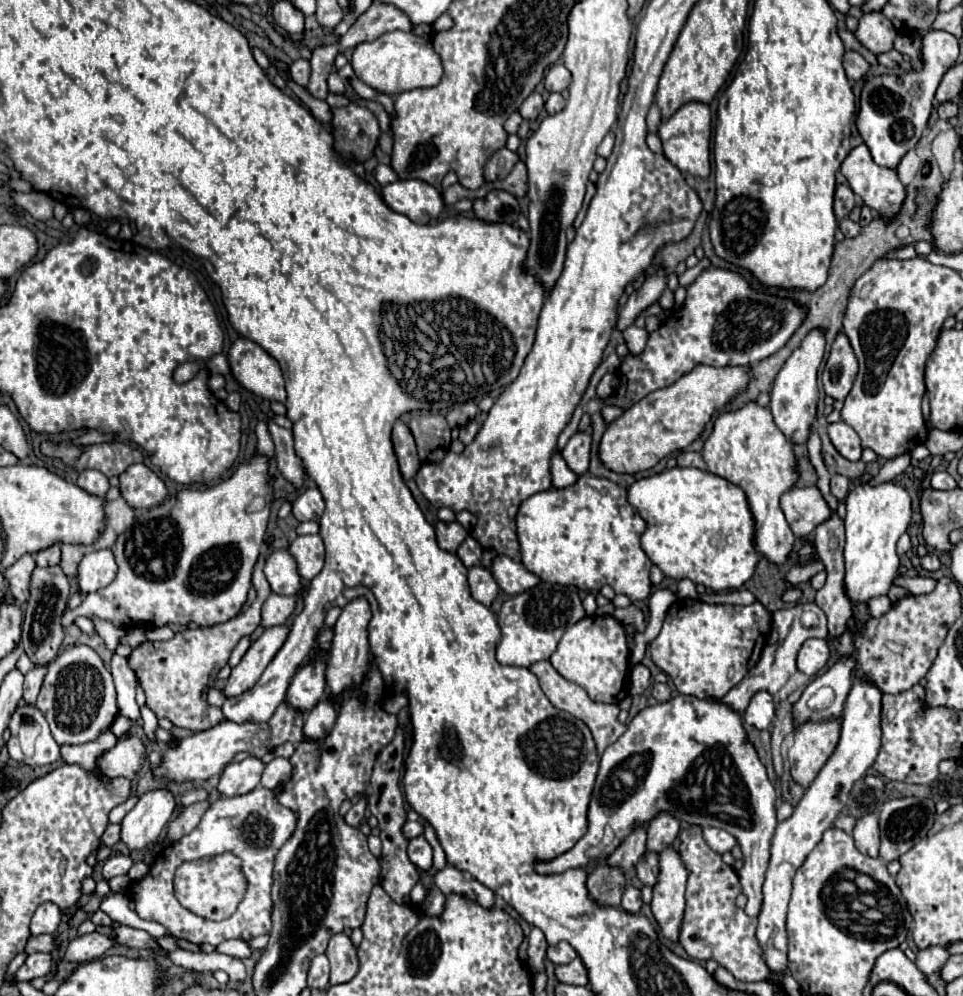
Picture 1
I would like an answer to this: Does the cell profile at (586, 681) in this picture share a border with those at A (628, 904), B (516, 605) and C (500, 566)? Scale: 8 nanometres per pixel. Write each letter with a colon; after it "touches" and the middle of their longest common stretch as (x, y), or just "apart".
A: apart
B: touches (562, 635)
C: apart

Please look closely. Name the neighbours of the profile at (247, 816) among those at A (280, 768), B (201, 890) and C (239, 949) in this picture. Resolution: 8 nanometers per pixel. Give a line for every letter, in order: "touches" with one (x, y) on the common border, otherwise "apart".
A: touches (268, 788)
B: touches (203, 858)
C: touches (230, 939)

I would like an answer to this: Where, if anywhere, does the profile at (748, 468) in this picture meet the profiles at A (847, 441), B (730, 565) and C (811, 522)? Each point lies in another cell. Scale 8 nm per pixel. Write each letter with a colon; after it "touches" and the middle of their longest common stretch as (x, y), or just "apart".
A: apart
B: touches (746, 502)
C: touches (784, 513)

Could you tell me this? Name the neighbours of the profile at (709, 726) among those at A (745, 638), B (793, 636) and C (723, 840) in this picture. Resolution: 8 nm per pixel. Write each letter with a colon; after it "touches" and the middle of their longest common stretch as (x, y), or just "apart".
A: touches (699, 696)
B: touches (730, 706)
C: touches (724, 830)

